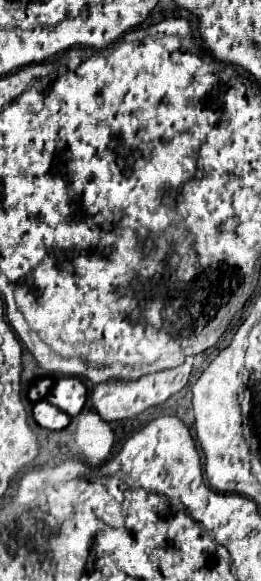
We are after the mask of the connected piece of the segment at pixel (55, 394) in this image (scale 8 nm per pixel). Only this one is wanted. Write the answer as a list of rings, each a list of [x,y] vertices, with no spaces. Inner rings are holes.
[[[62,376],[54,382],[54,388],[48,392],[46,400],[54,404],[56,408],[64,410],[70,416],[76,416],[86,402],[86,386],[82,384],[80,378],[68,378]]]

